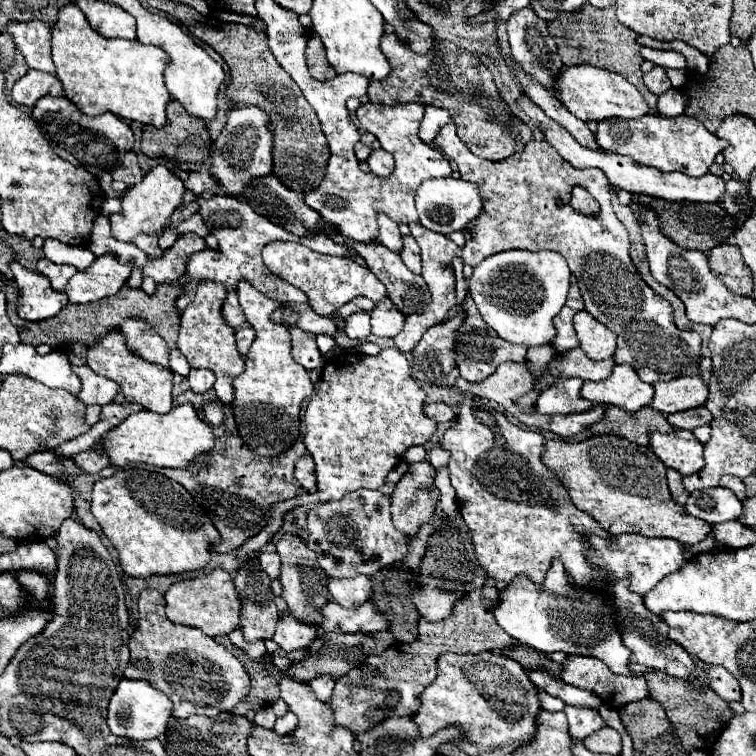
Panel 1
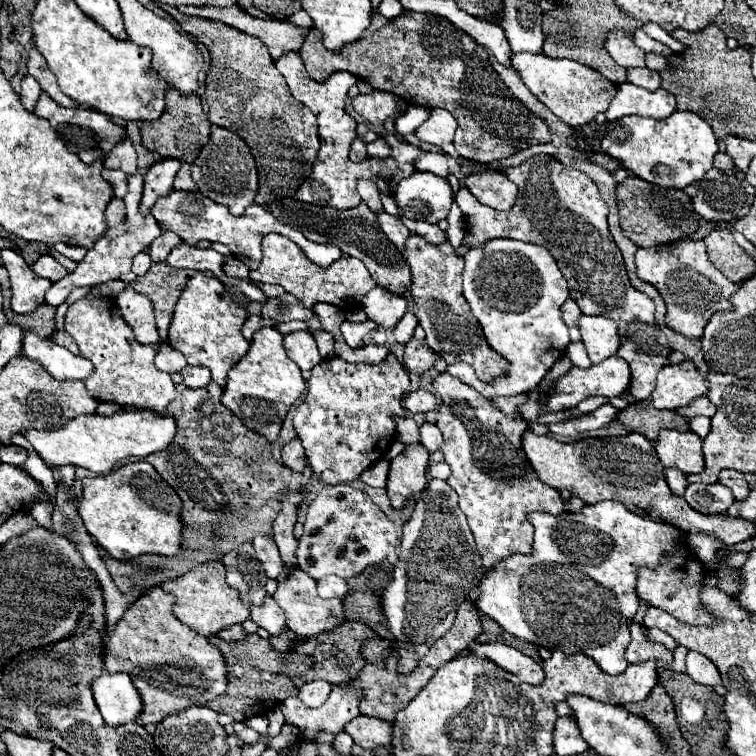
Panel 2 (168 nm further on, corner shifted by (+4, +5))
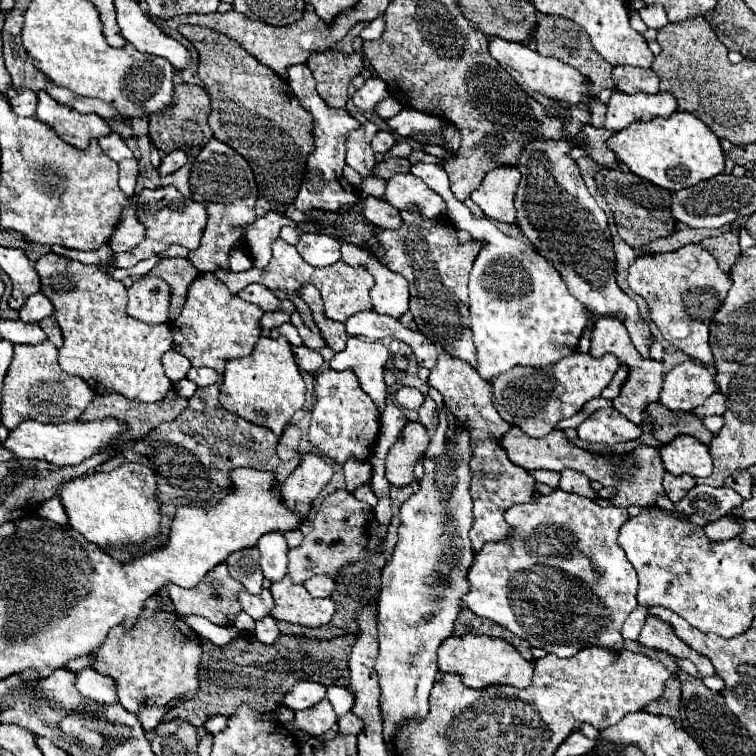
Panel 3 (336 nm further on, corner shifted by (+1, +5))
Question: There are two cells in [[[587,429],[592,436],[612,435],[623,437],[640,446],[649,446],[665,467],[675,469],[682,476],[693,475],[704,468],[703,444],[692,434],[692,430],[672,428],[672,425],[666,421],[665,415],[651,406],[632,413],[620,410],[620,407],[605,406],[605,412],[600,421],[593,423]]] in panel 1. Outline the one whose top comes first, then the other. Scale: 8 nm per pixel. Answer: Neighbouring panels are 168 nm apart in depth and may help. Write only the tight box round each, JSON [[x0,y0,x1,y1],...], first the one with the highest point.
[[587,406,672,446],[649,428,704,476]]

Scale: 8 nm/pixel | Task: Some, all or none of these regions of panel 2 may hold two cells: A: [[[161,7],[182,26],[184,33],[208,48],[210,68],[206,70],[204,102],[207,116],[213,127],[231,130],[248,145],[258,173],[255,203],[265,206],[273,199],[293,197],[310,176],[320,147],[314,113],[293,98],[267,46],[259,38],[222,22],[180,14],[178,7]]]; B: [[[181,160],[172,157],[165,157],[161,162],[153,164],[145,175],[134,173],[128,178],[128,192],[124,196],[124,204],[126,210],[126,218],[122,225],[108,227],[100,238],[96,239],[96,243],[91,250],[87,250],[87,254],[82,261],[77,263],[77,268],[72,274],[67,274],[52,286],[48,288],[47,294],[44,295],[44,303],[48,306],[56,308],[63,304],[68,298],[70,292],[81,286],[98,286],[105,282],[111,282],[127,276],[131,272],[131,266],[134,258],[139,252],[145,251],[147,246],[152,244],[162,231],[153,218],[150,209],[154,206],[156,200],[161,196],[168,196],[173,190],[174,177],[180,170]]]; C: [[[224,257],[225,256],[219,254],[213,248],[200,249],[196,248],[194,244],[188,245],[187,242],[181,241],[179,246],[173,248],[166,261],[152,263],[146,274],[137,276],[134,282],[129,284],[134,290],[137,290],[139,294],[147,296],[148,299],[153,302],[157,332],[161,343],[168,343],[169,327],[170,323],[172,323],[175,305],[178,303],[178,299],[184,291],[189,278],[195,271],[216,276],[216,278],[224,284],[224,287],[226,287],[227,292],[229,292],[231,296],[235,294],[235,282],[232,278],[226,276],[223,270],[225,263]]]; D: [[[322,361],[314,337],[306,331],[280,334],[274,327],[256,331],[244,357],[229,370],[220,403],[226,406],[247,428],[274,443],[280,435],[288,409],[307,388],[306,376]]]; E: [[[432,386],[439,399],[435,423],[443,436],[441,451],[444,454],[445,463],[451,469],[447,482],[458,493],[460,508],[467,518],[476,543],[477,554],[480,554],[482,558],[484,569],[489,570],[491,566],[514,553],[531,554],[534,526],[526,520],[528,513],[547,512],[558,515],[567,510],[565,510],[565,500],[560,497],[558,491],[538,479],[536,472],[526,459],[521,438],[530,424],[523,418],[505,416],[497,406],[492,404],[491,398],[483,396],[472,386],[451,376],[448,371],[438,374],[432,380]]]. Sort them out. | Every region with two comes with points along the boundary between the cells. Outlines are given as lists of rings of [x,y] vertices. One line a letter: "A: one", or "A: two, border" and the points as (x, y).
A: one
B: two, border (145, 175), (138, 208), (143, 213), (149, 213)
C: two, border (164, 261), (178, 268), (189, 268), (194, 271)
D: two, border (283, 335), (282, 345), (286, 354), (304, 375)
E: one

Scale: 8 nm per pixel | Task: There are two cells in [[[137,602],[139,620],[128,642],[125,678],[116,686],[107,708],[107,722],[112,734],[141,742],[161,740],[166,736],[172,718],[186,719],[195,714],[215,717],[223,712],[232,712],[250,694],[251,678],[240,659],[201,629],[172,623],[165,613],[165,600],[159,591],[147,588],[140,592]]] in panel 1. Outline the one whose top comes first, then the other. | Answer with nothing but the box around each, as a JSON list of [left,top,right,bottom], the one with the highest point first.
[[125,589,251,718],[107,679,172,742]]

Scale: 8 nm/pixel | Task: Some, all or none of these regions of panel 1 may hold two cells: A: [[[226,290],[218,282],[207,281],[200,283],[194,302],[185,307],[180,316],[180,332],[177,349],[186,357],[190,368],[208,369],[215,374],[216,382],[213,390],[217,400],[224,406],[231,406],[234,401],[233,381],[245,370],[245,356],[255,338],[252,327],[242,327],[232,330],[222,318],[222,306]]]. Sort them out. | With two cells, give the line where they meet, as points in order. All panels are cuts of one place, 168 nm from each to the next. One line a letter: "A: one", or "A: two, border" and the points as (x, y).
A: two, border (235, 330), (236, 349), (244, 358)

